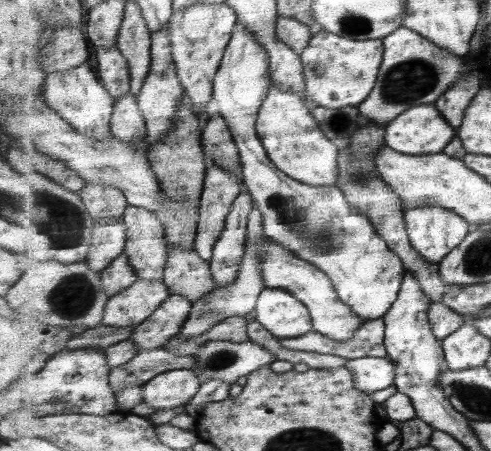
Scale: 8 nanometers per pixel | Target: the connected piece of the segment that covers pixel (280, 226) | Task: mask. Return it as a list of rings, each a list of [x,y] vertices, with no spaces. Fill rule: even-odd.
[[[239,21],[234,32],[233,40],[227,49],[221,71],[216,73],[214,79],[214,97],[208,103],[206,113],[209,118],[216,115],[229,121],[230,130],[233,131],[234,141],[241,150],[244,166],[245,183],[247,190],[253,194],[265,218],[265,233],[275,242],[291,249],[306,261],[317,265],[333,278],[338,293],[348,305],[352,305],[360,317],[366,320],[376,320],[385,316],[401,296],[403,281],[407,275],[405,262],[390,246],[385,237],[378,233],[377,226],[370,217],[358,213],[350,204],[349,198],[338,186],[313,186],[298,181],[290,174],[282,171],[270,157],[257,131],[257,121],[261,116],[261,109],[269,99],[273,88],[271,78],[271,61],[269,50],[257,39],[257,34]]]

